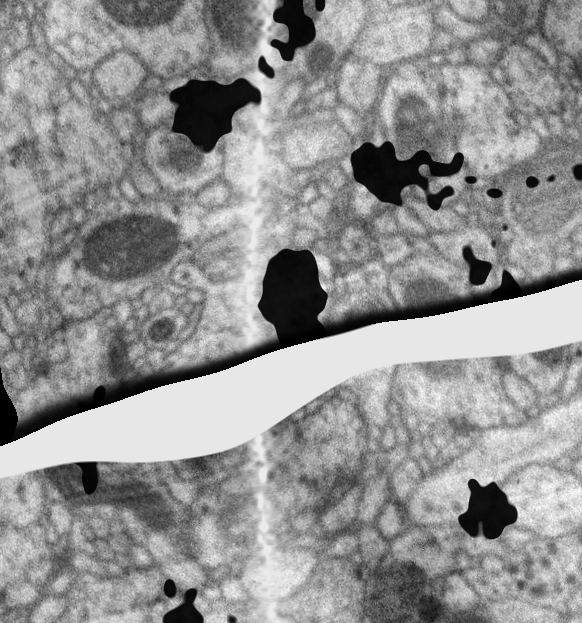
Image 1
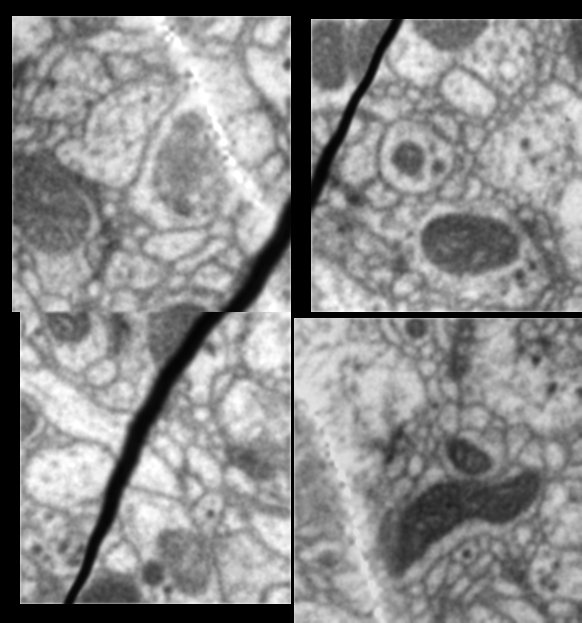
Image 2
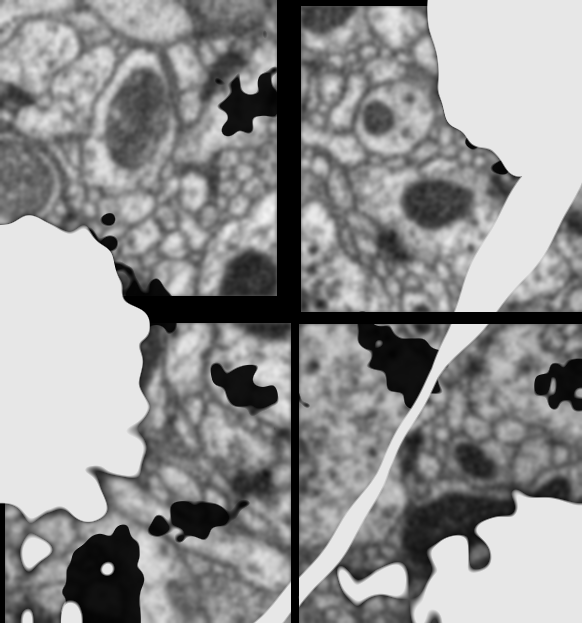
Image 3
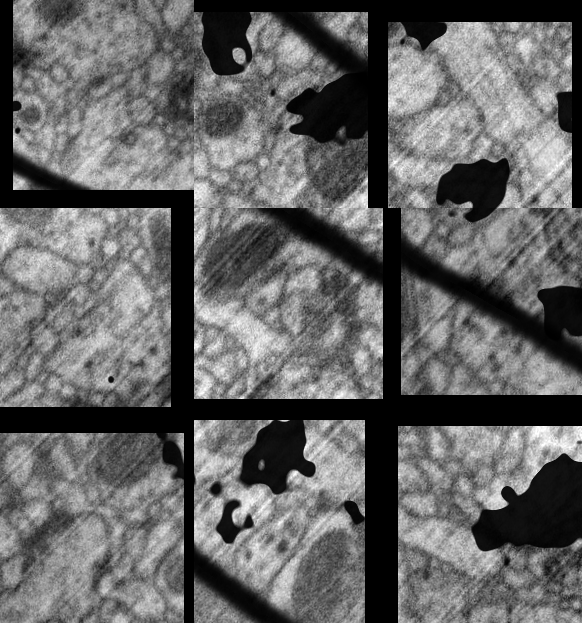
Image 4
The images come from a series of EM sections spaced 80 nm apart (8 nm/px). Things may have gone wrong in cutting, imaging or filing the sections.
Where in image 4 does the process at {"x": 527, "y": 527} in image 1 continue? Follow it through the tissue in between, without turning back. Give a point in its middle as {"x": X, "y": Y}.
{"x": 397, "y": 80}

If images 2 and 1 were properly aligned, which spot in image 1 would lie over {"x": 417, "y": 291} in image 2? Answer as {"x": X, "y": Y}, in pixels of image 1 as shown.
{"x": 178, "y": 283}

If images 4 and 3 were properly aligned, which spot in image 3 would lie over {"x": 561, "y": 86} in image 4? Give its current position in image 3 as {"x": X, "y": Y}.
{"x": 154, "y": 493}

